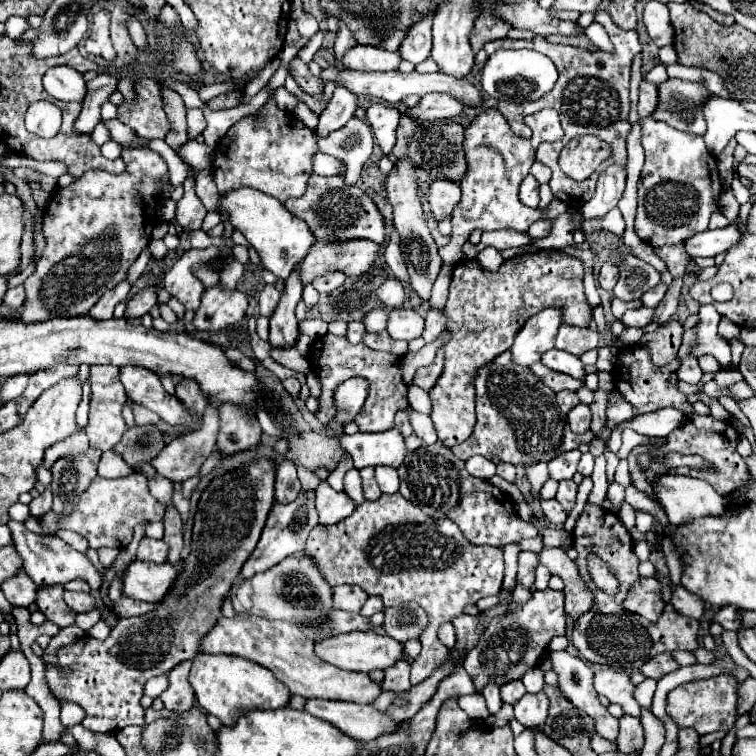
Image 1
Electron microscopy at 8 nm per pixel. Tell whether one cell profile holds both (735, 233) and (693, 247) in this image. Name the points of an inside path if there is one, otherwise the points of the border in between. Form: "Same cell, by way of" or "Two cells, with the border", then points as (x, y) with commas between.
Same cell, by way of (714, 246)

